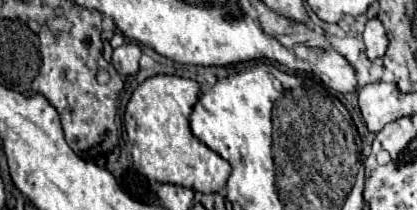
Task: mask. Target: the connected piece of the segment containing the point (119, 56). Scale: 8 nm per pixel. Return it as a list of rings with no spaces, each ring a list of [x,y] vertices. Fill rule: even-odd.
[[[127,42],[119,48],[115,48],[113,52],[113,66],[119,74],[123,76],[133,76],[139,70],[139,58],[141,58],[141,50],[135,42]]]

